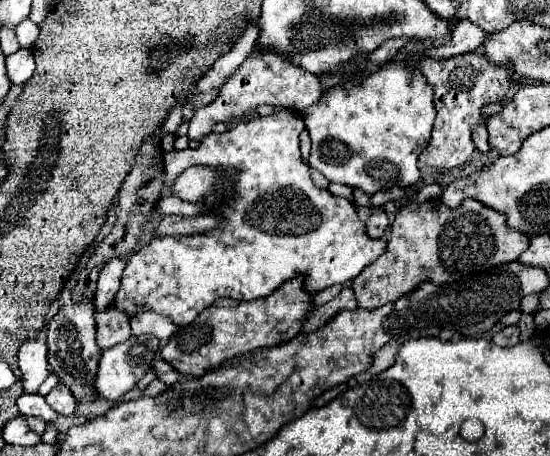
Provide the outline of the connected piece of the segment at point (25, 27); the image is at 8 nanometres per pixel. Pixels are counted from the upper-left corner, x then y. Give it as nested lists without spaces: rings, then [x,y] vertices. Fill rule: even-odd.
[[[24,20],[16,28],[16,36],[18,36],[18,42],[22,48],[32,48],[34,42],[38,40],[38,34],[40,34],[40,26],[34,24],[32,20]]]

